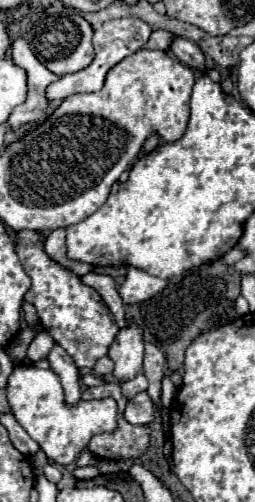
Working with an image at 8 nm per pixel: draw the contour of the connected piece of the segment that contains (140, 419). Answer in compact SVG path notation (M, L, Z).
M140 392L136 394L126 410L124 410L124 420L128 420L130 424L136 424L136 426L150 426L154 422L154 402L150 400L150 396L146 392Z

